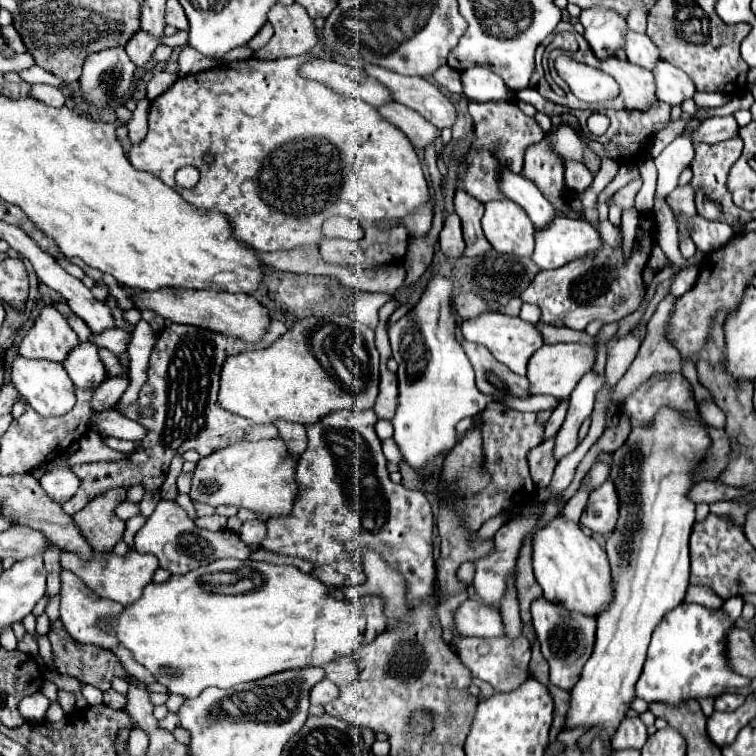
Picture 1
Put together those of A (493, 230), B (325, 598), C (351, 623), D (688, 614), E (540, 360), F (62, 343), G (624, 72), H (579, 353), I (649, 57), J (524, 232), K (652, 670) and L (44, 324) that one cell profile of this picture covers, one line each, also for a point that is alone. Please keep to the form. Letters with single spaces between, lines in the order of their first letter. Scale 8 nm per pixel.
A J
B C
D K
E H
F L
G
I

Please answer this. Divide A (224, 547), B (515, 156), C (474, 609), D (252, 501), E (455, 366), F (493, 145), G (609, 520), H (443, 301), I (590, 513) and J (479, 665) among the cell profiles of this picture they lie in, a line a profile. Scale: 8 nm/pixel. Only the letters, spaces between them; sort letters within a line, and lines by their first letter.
A
B F
C
D
E H
G I
J

